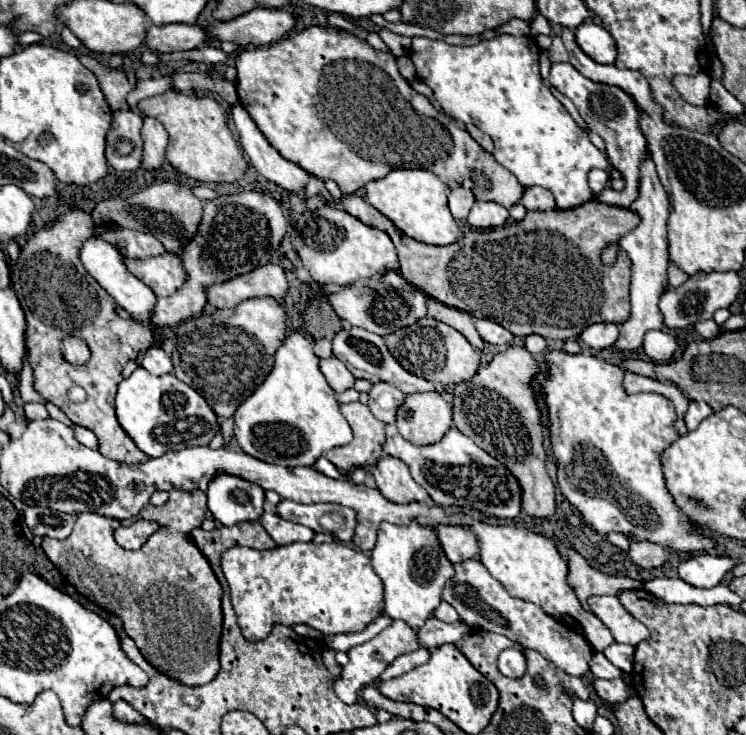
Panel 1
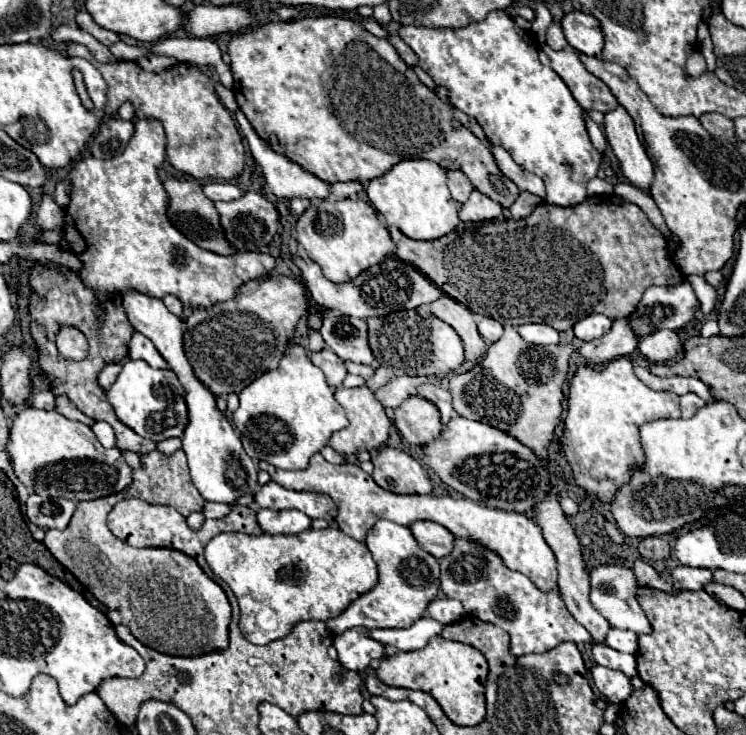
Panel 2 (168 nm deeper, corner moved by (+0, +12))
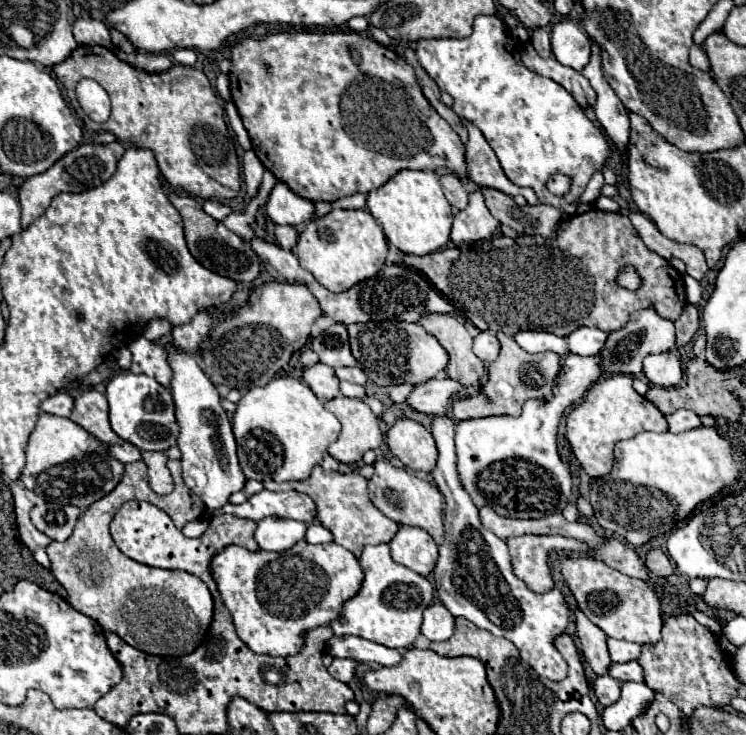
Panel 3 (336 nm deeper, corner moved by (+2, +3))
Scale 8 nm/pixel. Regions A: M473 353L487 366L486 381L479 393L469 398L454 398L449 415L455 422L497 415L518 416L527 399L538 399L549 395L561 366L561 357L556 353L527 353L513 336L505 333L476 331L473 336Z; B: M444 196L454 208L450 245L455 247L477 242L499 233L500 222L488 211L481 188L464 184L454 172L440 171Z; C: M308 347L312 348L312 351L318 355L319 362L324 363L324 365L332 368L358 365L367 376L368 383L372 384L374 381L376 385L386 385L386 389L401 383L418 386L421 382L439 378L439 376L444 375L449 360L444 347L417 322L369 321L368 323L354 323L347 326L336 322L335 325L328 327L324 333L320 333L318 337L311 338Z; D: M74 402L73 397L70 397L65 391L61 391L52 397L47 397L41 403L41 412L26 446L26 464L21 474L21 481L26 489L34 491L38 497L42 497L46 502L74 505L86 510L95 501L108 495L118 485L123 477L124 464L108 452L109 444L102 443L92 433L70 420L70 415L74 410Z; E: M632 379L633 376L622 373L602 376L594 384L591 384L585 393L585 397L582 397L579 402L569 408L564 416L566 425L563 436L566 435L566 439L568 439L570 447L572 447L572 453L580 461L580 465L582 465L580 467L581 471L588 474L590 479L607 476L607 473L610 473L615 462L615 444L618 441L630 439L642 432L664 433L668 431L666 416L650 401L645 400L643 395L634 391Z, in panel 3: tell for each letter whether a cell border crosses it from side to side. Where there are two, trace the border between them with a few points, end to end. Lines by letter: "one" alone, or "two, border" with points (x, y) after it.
A: two, border (496, 333), (500, 346), (499, 353), (492, 362), (486, 365)
B: two, border (472, 188), (468, 193), (467, 205), (455, 211)
C: two, border (347, 326), (350, 352), (358, 364)
D: two, border (41, 412), (50, 412), (54, 415), (69, 418)
E: one

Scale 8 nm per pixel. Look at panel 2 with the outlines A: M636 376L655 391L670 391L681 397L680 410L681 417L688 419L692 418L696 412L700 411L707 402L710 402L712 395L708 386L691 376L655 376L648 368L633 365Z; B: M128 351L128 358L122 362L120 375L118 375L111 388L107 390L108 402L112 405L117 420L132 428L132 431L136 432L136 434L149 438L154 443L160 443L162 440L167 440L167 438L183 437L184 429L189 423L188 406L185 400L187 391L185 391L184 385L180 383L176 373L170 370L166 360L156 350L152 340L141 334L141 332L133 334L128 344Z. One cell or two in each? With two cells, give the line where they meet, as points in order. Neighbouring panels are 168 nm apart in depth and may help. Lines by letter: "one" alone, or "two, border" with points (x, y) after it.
A: two, border (681, 397), (684, 393), (692, 392), (699, 395), (706, 402)
B: two, border (128, 358), (143, 359), (157, 368), (167, 367)

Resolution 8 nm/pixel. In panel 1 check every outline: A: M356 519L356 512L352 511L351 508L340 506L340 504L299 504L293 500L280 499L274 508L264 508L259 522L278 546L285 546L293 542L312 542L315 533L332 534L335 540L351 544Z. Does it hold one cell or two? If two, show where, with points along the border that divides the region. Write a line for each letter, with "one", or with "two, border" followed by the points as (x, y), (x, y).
A: two, border (274, 508), (273, 510), (281, 517), (306, 525), (315, 532)

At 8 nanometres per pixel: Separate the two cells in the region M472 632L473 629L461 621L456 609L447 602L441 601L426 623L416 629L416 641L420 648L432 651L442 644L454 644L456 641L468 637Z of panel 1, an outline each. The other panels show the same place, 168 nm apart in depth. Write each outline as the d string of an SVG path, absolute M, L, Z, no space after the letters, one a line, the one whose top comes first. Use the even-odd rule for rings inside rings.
M445 601L439 603L433 616L436 617L437 620L445 623L453 624L461 622L460 615L458 615L456 609L452 608L452 606Z
M431 615L421 628L416 629L416 641L420 648L432 651L442 644L454 644L472 632L473 629L463 621L450 624L441 622Z

